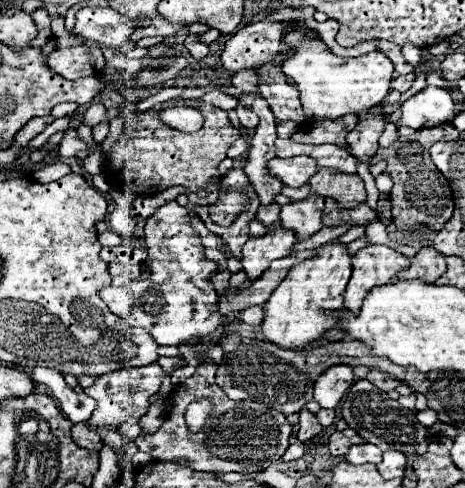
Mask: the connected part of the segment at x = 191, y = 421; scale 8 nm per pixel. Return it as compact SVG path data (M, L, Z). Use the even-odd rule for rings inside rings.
M200 398L192 404L188 404L186 408L186 424L188 424L188 430L192 432L200 432L204 422L208 420L208 414L212 414L212 400L208 398Z

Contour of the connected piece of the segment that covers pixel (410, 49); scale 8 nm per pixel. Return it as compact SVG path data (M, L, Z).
M406 44L404 50L402 50L402 54L404 54L404 58L406 58L408 64L412 64L412 66L418 66L418 64L420 64L420 54L422 54L422 50L420 50L418 46Z

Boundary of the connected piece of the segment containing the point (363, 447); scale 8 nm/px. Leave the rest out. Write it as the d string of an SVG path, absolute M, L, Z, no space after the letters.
M364 442L364 444L354 444L350 446L348 454L346 454L346 460L350 464L378 464L382 460L382 452L378 446L370 444L370 442Z

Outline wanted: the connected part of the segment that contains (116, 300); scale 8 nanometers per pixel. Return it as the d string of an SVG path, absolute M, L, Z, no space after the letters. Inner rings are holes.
M108 286L100 290L100 298L106 302L106 306L110 308L110 312L118 314L122 320L128 318L132 306L134 306L134 298L130 290L124 288L116 288L116 286Z

